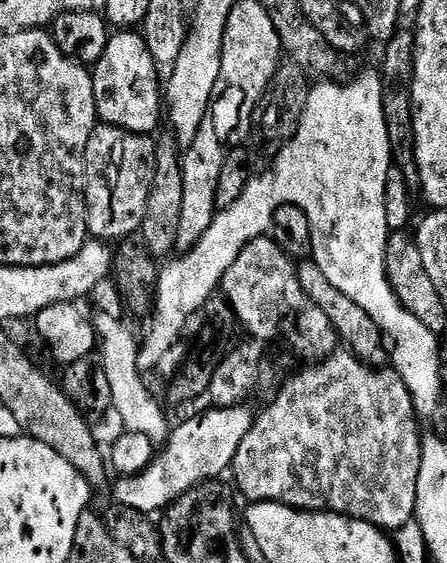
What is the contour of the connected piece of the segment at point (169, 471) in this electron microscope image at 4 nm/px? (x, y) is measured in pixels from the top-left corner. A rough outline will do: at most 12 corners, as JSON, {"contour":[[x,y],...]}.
{"contour":[[247,404],[188,417],[115,500],[149,515],[223,478],[250,431]]}

